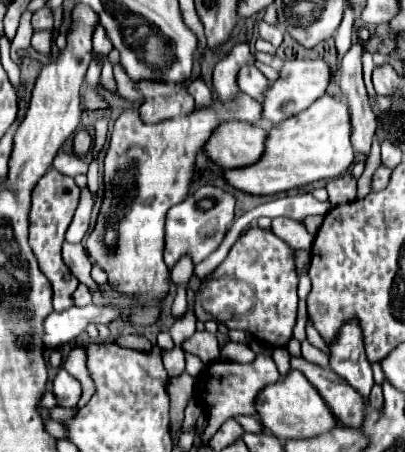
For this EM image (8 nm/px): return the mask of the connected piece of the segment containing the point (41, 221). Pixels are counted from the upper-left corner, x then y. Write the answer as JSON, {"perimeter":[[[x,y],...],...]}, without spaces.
{"perimeter":[[[52,167],[45,177],[37,183],[37,189],[33,189],[33,203],[31,203],[31,215],[29,215],[29,245],[41,265],[41,271],[47,275],[47,279],[53,285],[53,309],[69,309],[73,305],[71,293],[77,289],[79,281],[65,269],[65,263],[61,259],[61,243],[65,239],[65,231],[73,219],[73,213],[78,206],[81,189],[75,184],[72,177],[63,175]]]}

